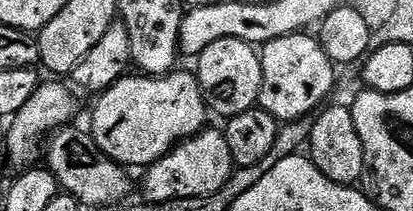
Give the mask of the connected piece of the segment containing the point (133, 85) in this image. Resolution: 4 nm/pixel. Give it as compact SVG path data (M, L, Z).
M175 70L164 76L134 75L123 76L97 97L98 105L88 131L105 156L127 169L142 170L166 156L179 142L203 131L208 124L208 109L193 71Z

